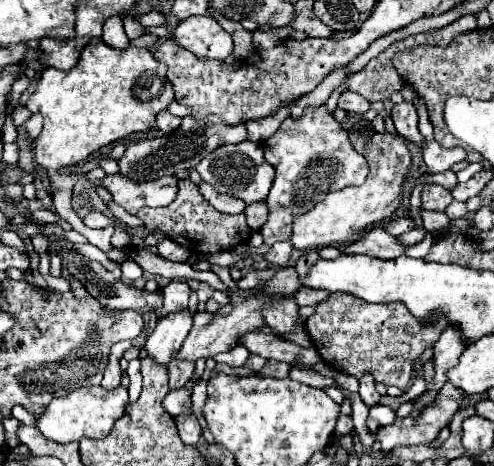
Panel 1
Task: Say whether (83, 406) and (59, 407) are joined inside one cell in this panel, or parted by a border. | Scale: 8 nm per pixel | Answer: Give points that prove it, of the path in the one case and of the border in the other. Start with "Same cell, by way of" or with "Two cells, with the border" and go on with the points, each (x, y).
Same cell, by way of (71, 406)

